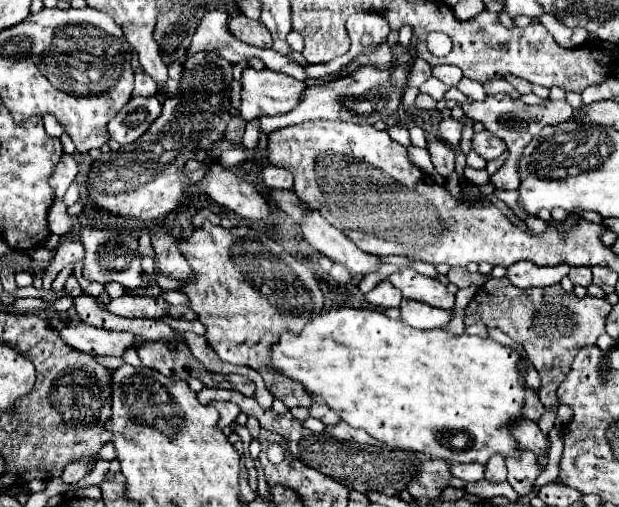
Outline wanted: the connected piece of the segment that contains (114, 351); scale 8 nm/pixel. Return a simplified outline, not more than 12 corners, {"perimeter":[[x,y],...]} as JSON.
{"perimeter":[[49,322],[67,344],[93,356],[121,358],[139,338],[85,322]]}

